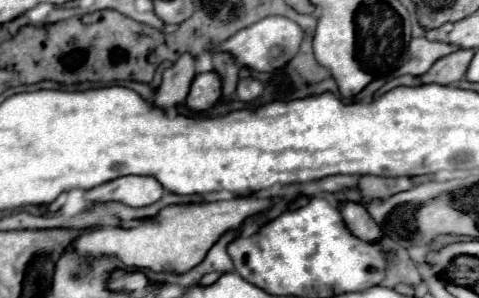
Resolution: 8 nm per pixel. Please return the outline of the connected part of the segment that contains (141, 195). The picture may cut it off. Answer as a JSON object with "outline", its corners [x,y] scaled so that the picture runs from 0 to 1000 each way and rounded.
{"outline":[[[248,594],[248,607],[228,607],[177,648],[186,688],[248,674],[269,695],[303,695],[340,661],[344,634],[332,634],[332,614],[319,594]]]}

